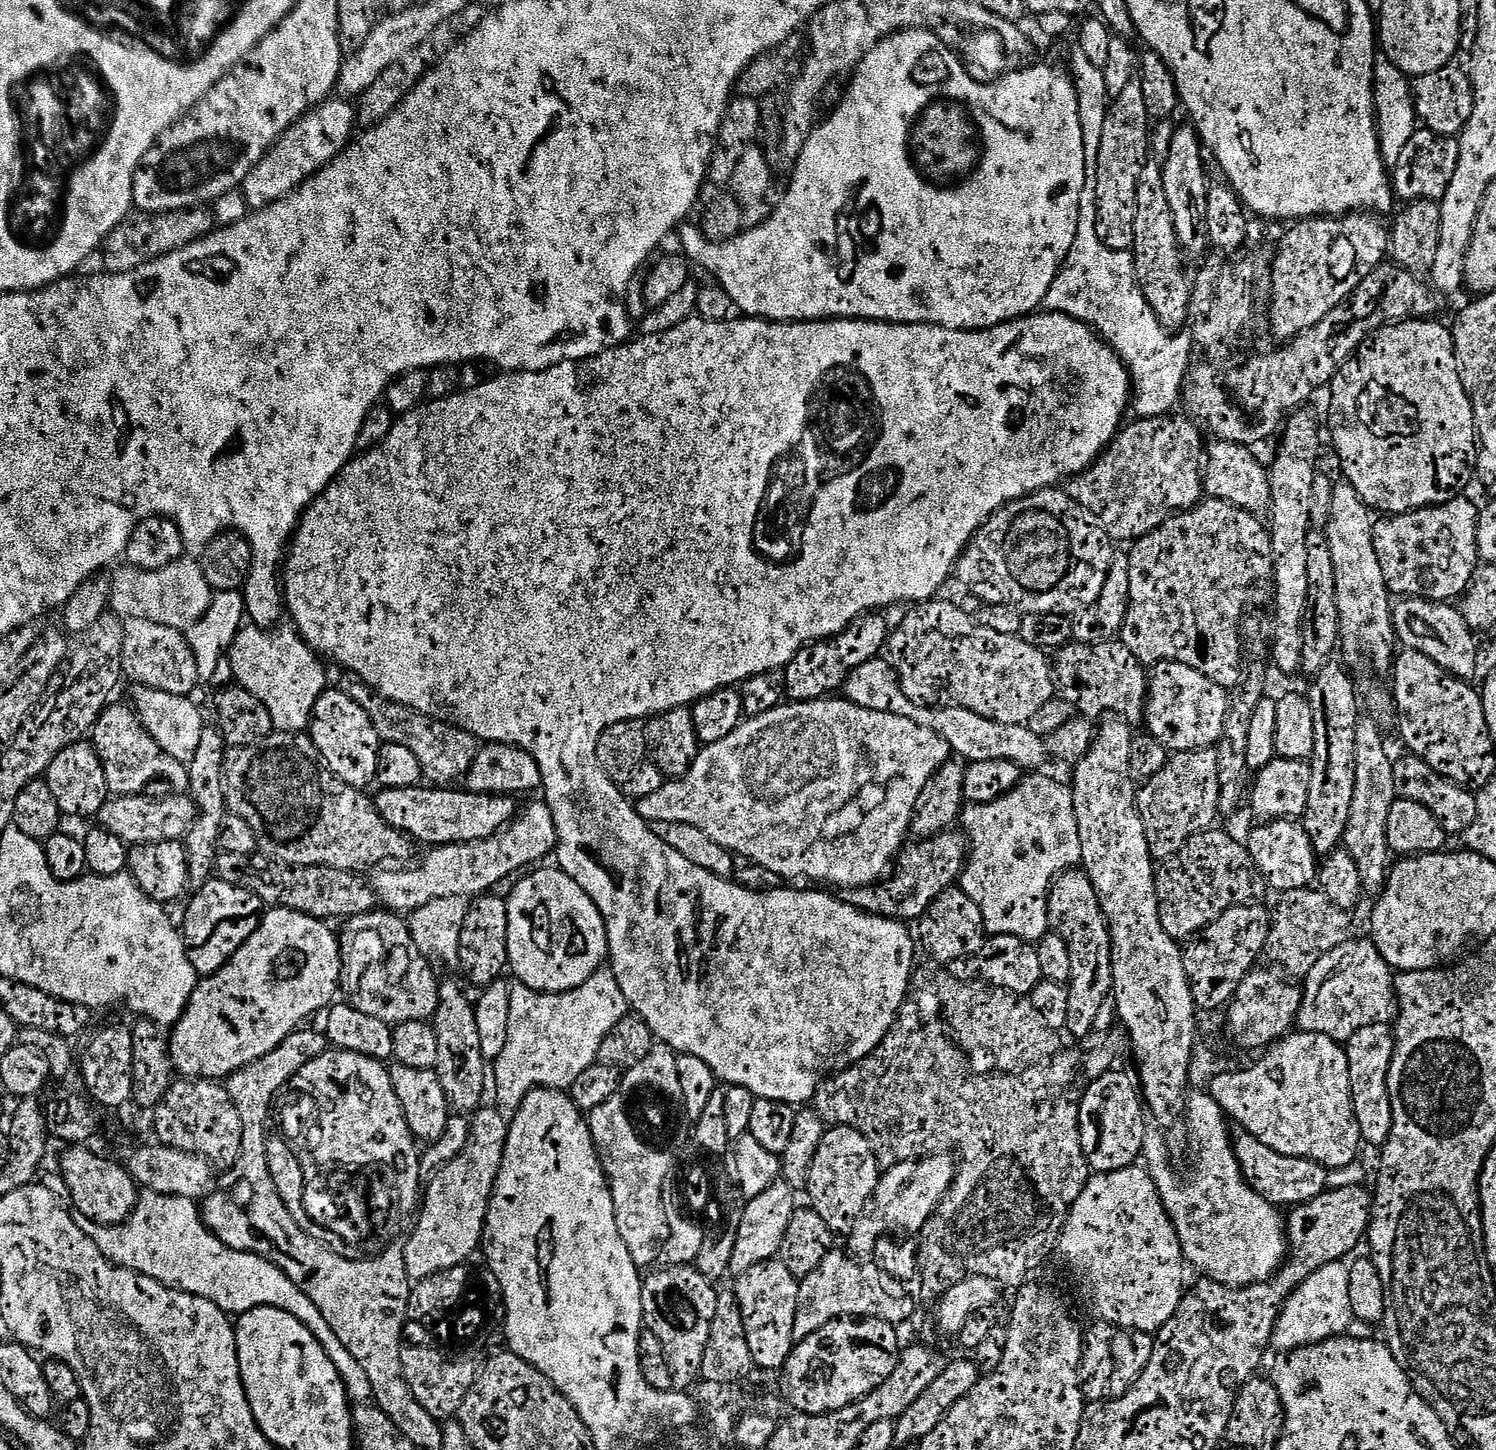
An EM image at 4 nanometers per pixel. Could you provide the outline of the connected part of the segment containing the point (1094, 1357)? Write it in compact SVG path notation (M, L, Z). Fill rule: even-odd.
M1096 1322L1093 1328L1089 1327L1084 1337L1084 1361L1080 1364L1085 1397L1089 1401L1099 1402L1102 1400L1119 1400L1125 1396L1142 1378L1146 1366L1150 1366L1153 1347L1153 1337L1147 1332L1135 1332L1132 1328L1120 1328L1116 1324L1103 1322Z

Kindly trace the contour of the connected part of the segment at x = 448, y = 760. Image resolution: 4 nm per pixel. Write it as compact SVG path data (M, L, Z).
M359 678L349 679L346 691L354 702L366 705L373 724L380 731L381 741L389 744L401 744L414 750L418 762L422 762L424 780L436 786L451 785L451 780L467 777L469 770L474 766L474 758L480 753L482 744L475 736L471 736L466 730L449 724L447 720L436 720L433 716L427 716L407 708L401 704L385 702L379 695L370 695L370 689Z

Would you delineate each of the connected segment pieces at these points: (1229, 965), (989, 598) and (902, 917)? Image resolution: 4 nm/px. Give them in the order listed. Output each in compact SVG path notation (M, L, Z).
M1256 903L1228 910L1183 949L1185 970L1197 1009L1212 1012L1231 1004L1242 978L1257 967L1256 959L1267 949L1272 929L1273 913L1264 907L1263 903Z
M1053 486L1044 488L1032 496L1024 496L1021 500L1015 500L1013 504L1007 504L1005 508L999 508L988 519L987 523L980 528L980 531L972 537L971 544L965 548L963 555L960 556L959 563L956 564L954 576L957 581L960 579L977 596L975 598L977 601L985 604L1005 604L1011 608L1016 608L1022 614L1050 614L1051 612L1077 614L1083 611L1084 608L1095 603L1102 594L1103 587L1106 586L1107 576L1114 568L1114 564L1112 564L1112 547L1114 547L1114 541L1104 531L1102 525L1083 506L1078 502L1074 502L1074 498L1070 498L1067 491Z
M949 830L931 840L912 843L901 851L890 878L864 888L851 889L846 896L848 903L872 916L885 916L888 920L901 922L919 921L930 905L964 875L970 845L967 835L960 830Z

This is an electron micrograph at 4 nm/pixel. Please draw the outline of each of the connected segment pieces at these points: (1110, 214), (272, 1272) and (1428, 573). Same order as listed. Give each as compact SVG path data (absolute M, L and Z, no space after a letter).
M1134 78L1122 94L1111 101L1108 117L1102 133L1102 147L1095 150L1096 166L1096 229L1098 238L1107 248L1115 252L1128 252L1135 242L1135 215L1138 211L1138 184L1148 155L1148 124L1150 117L1146 110L1146 98L1142 98L1142 86Z
M144 1190L139 1193L136 1208L124 1223L97 1224L91 1229L90 1235L113 1264L128 1268L139 1276L154 1278L167 1288L177 1288L179 1292L206 1298L217 1304L223 1312L239 1314L255 1308L274 1307L294 1314L309 1326L315 1325L316 1319L321 1319L322 1314L316 1309L312 1299L278 1266L255 1256L253 1252L239 1252L222 1243L204 1223L201 1209L195 1200L163 1196L151 1190Z
M1457 498L1434 508L1419 508L1417 512L1388 514L1373 523L1374 550L1393 597L1452 602L1468 591L1480 560L1476 549L1480 508L1468 499Z

